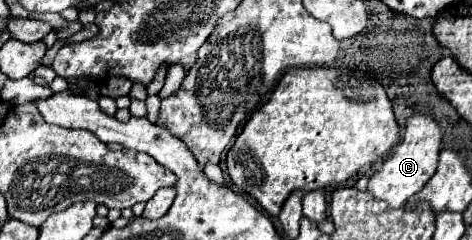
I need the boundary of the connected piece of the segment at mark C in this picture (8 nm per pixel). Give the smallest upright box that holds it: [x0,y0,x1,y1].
[367,113,441,209]

